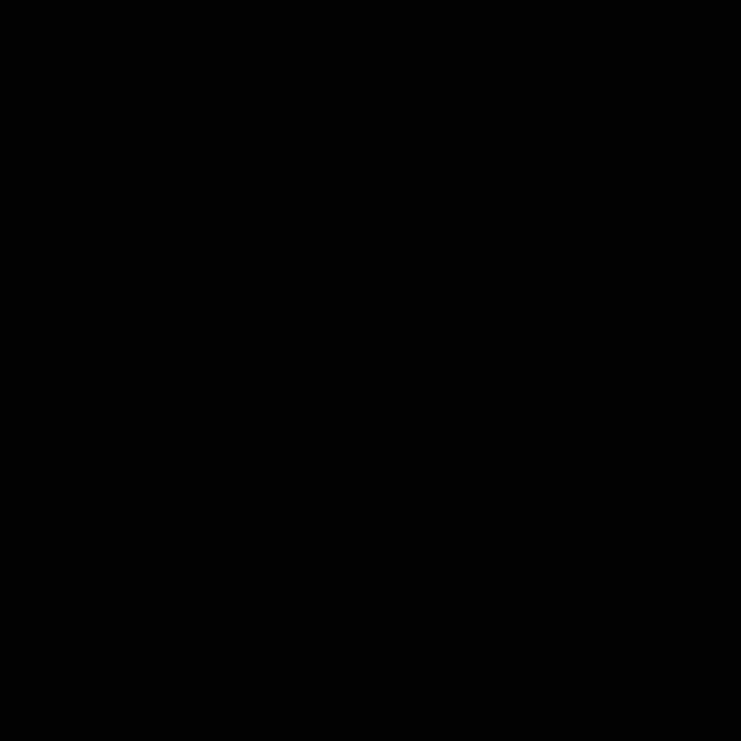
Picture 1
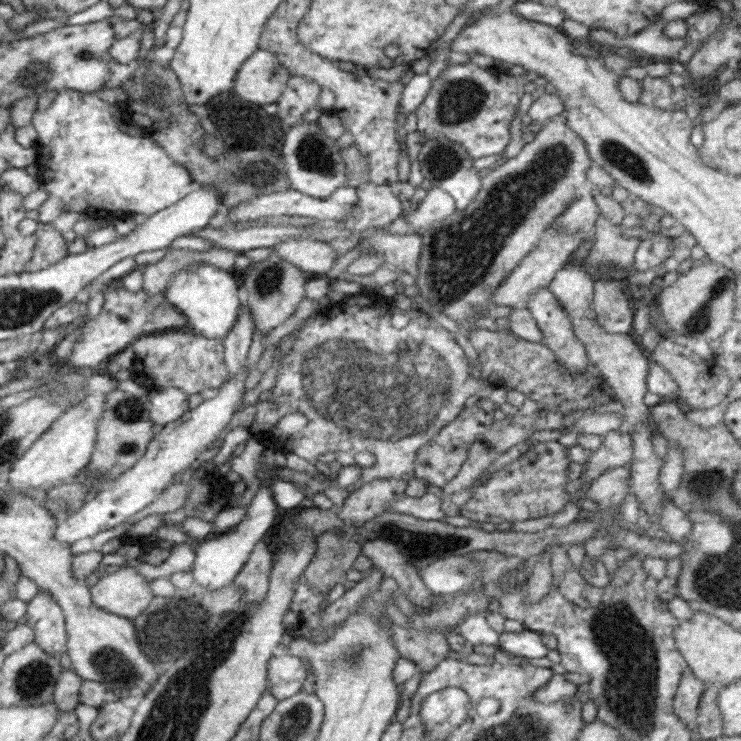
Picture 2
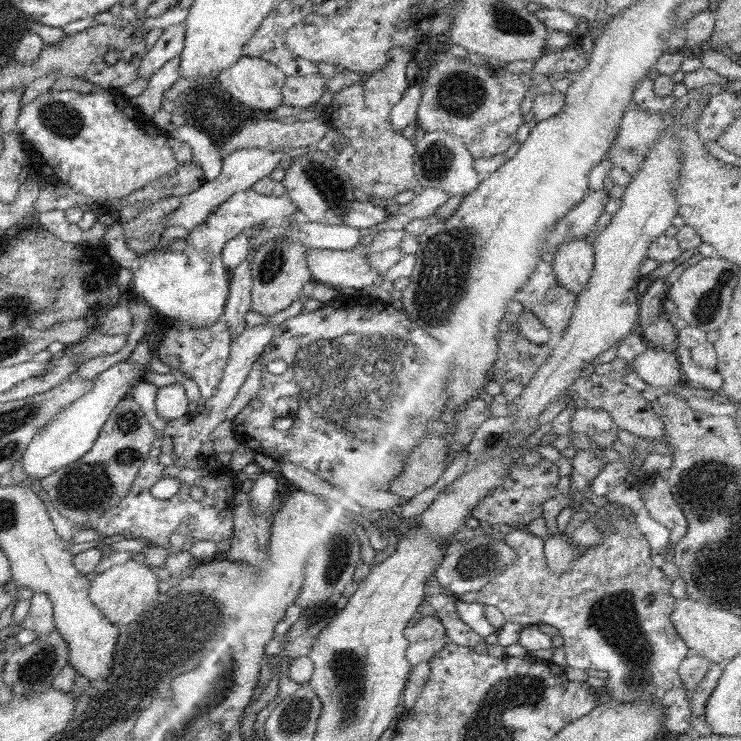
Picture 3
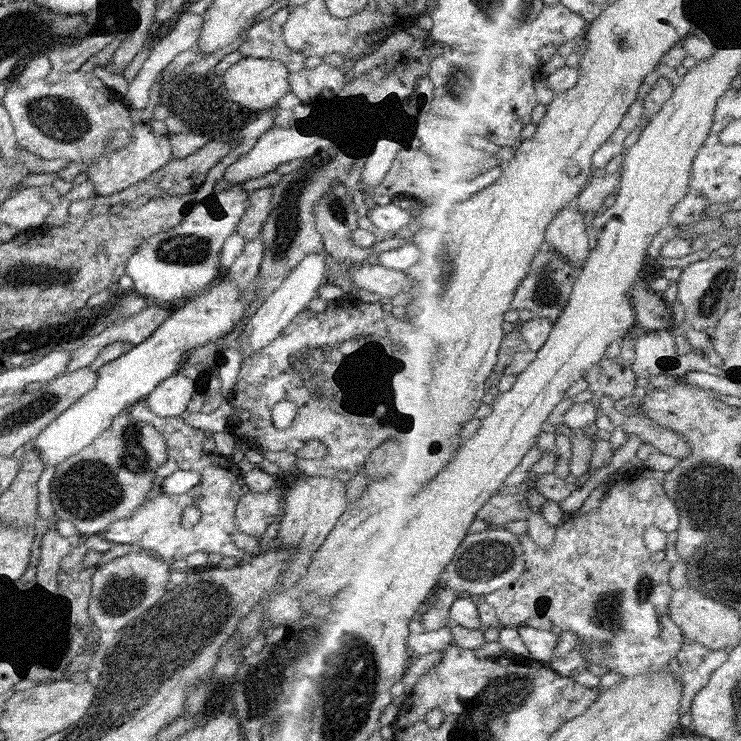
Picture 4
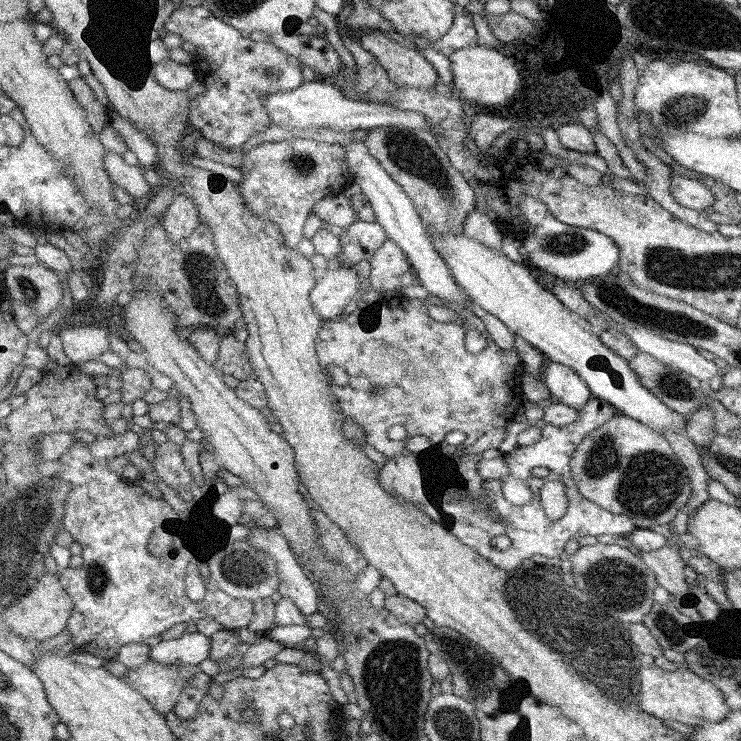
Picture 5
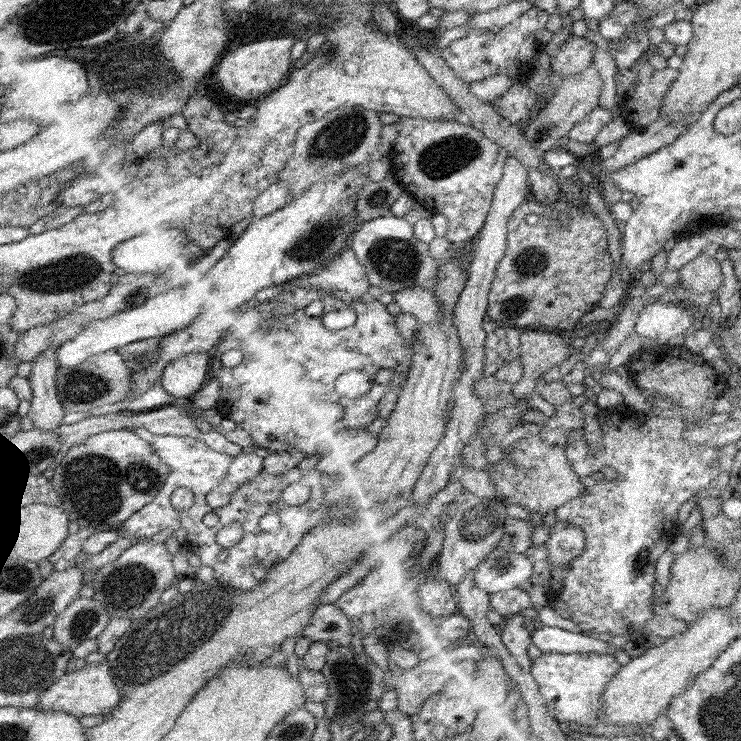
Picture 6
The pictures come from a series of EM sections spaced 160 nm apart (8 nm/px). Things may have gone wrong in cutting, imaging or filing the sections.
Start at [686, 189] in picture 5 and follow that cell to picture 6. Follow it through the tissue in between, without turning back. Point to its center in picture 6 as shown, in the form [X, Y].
[84, 191]

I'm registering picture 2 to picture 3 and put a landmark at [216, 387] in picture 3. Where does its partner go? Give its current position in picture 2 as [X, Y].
[219, 382]

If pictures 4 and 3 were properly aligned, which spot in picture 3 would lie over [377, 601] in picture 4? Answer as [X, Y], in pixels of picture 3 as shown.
[379, 603]

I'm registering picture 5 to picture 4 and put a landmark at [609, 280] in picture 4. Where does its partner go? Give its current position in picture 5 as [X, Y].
[133, 286]

